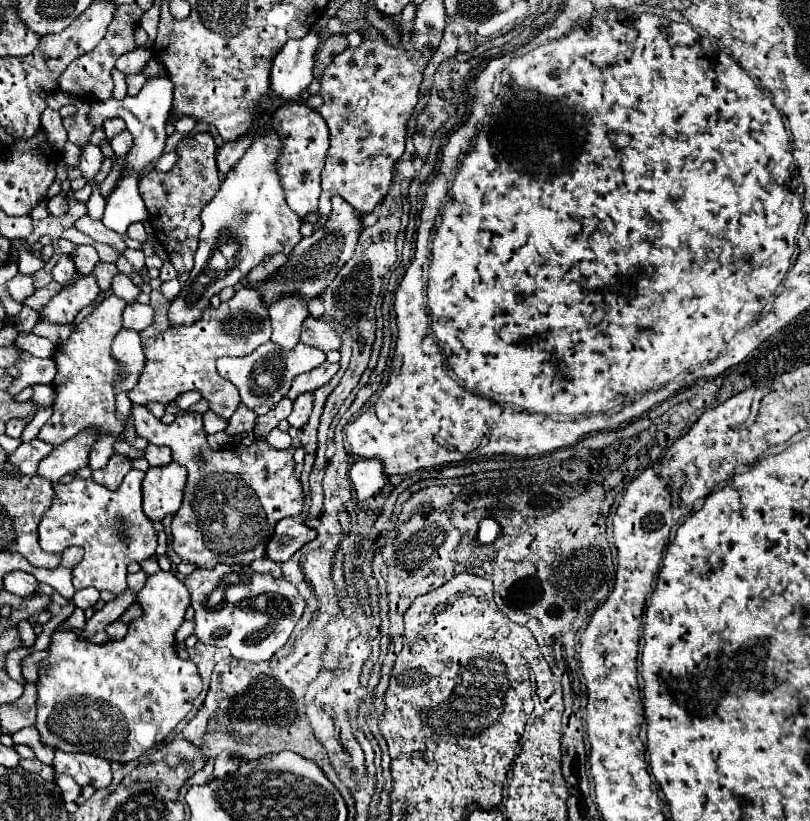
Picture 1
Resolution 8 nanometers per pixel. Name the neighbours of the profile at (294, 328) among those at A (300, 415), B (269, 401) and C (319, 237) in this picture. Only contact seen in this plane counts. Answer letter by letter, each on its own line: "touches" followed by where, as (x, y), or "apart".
A: apart
B: touches (281, 346)
C: touches (288, 294)

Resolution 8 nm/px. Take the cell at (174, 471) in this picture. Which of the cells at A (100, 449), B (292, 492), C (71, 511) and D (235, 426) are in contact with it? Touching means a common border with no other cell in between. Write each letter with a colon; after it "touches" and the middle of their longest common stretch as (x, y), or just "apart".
A: apart
B: touches (185, 485)
C: touches (142, 500)
D: apart

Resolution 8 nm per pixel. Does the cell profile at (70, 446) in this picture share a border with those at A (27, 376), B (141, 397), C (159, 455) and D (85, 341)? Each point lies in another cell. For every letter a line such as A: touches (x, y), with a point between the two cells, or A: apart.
A: apart
B: apart
C: apart
D: touches (76, 434)

